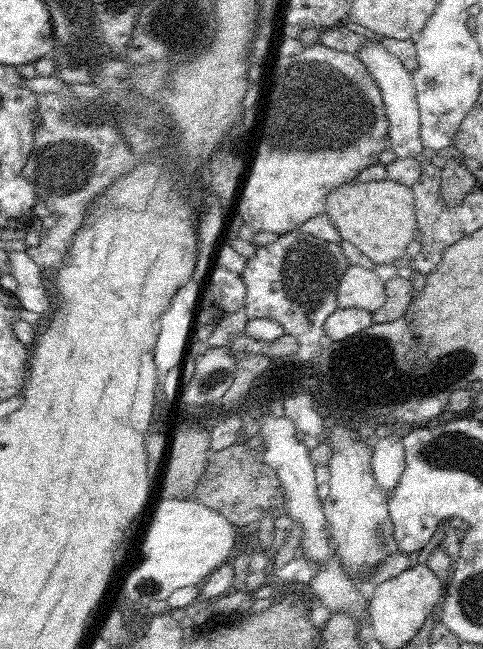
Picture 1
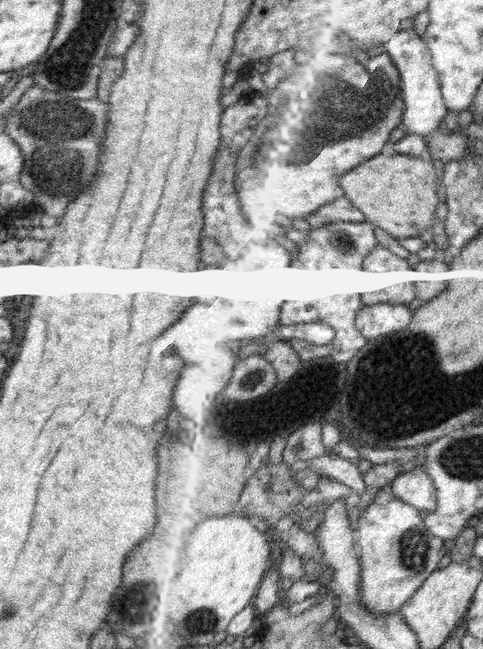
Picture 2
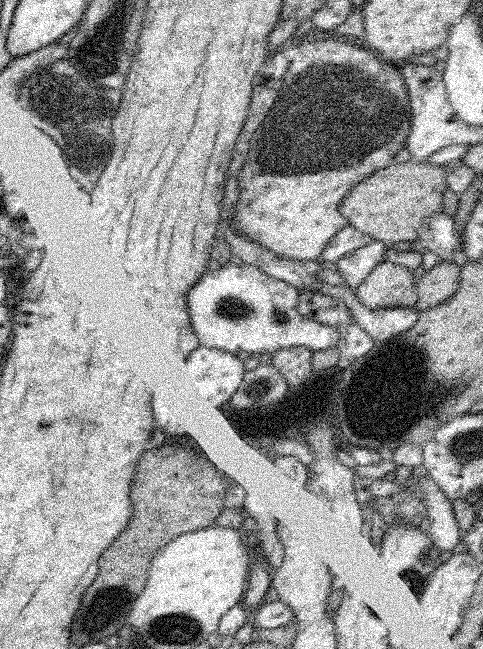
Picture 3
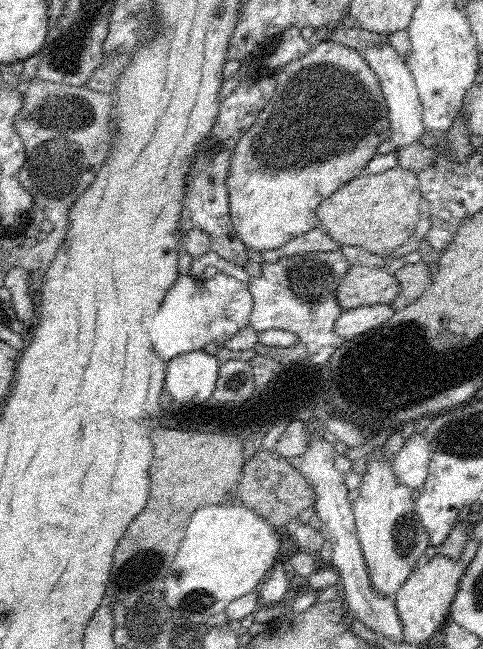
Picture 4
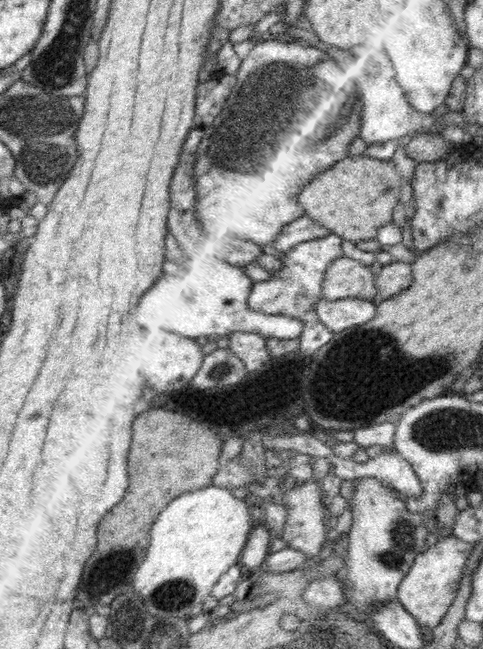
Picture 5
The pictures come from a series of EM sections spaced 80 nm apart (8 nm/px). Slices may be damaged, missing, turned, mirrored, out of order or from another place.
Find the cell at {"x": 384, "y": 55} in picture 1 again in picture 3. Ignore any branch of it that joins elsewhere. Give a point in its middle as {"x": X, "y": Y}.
{"x": 436, "y": 126}

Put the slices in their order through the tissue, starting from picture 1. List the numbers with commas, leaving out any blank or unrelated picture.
1, 4, 2, 5, 3

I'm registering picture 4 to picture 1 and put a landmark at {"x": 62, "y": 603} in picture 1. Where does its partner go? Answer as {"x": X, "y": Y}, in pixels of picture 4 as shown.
{"x": 62, "y": 608}

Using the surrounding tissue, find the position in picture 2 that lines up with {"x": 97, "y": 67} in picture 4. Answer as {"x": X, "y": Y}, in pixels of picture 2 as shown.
{"x": 97, "y": 80}

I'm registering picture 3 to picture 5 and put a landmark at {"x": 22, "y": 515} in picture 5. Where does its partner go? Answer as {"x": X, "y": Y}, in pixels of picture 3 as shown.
{"x": 28, "y": 526}

